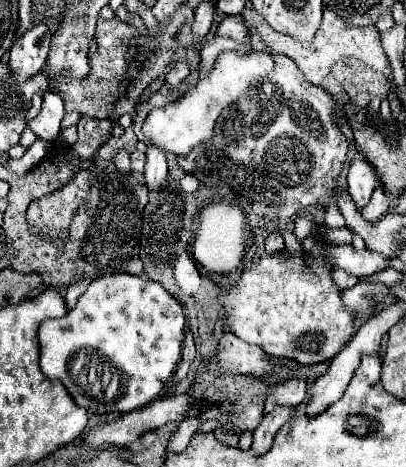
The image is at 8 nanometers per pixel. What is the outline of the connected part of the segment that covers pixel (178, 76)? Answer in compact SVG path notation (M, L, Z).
M183 59L183 61L177 61L175 67L167 73L165 77L165 85L173 85L177 87L179 83L183 83L183 79L189 75L189 63Z

